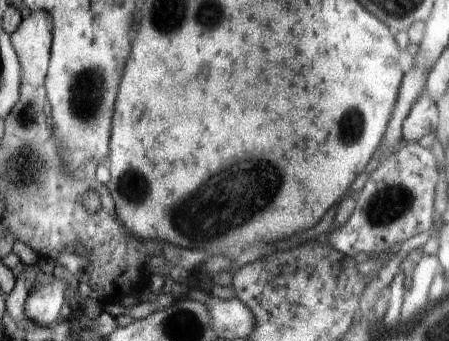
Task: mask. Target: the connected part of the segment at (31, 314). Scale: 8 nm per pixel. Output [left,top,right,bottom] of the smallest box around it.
[24,278,66,325]

